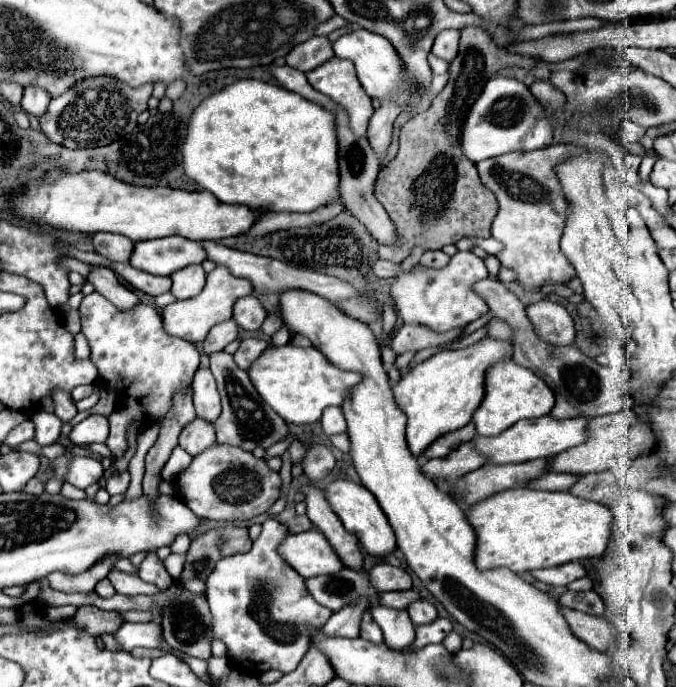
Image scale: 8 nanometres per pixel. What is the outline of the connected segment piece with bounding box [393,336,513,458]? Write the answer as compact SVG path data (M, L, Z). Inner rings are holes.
M485 336L463 350L441 350L409 370L401 382L393 388L395 402L407 414L407 444L413 456L421 456L423 450L441 434L463 428L471 422L473 412L483 402L485 372L493 364L511 358L513 344Z

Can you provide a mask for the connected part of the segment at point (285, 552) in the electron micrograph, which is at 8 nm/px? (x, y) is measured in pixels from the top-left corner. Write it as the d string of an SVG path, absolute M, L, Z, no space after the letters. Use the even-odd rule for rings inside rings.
M319 530L289 534L279 548L279 556L303 578L335 574L343 568L331 544Z

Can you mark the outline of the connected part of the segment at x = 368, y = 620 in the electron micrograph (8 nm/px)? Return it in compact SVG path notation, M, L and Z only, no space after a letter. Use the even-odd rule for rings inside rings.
M365 612L365 614L363 614L363 620L361 620L361 638L369 640L369 642L383 644L383 632L381 632L381 628L373 622L373 618L371 618L369 612Z

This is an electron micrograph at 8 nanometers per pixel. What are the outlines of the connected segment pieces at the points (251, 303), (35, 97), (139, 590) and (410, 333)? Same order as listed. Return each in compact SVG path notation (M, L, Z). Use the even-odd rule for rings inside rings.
M245 296L245 298L239 298L235 302L233 320L237 322L239 328L255 332L255 330L261 328L265 318L267 318L267 312L265 312L265 308L261 306L261 302L255 296Z
M27 86L21 106L25 112L35 114L35 116L43 116L47 106L51 102L51 94L47 94L47 90L41 90L39 86Z
M113 570L109 574L109 580L111 584L115 586L115 590L119 594L125 594L125 596L137 596L137 594L157 594L161 592L157 586L153 584L145 584L143 580L139 580L137 574L125 574L125 572L117 572Z
M405 324L399 328L399 332L395 334L393 342L391 342L391 350L395 354L403 354L403 352L417 352L429 346L437 346L437 344L445 344L456 339L465 327L455 328L443 334L435 334L425 326L415 326L415 324Z

